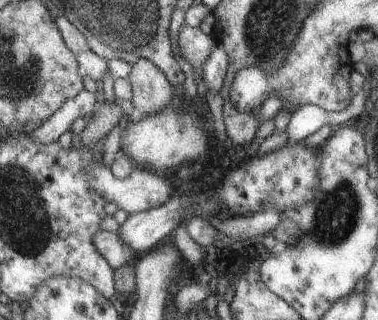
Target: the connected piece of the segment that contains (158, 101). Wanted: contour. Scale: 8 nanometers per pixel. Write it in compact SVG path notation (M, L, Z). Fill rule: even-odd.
M137 58L131 63L131 71L127 77L132 93L130 102L136 116L164 111L174 104L177 96L174 88L153 62Z

